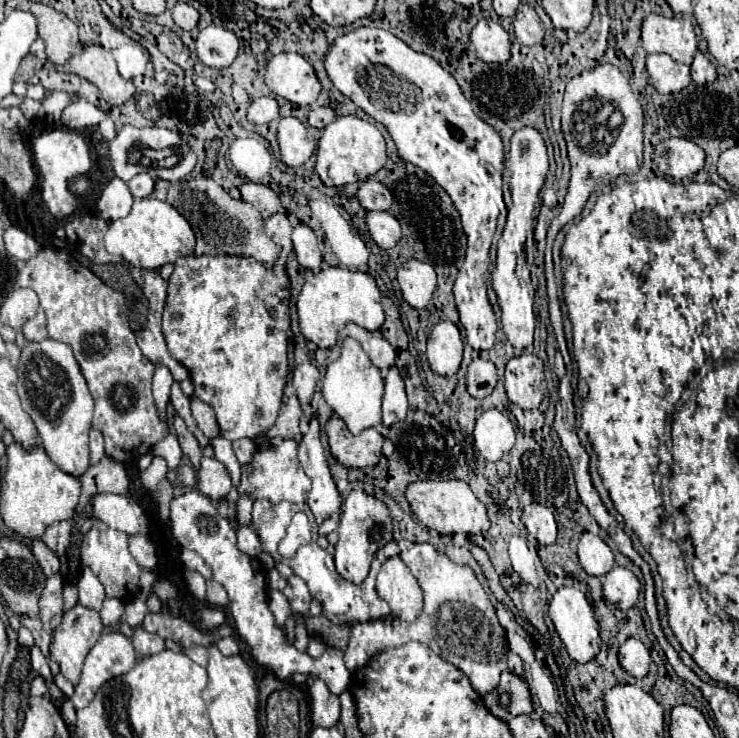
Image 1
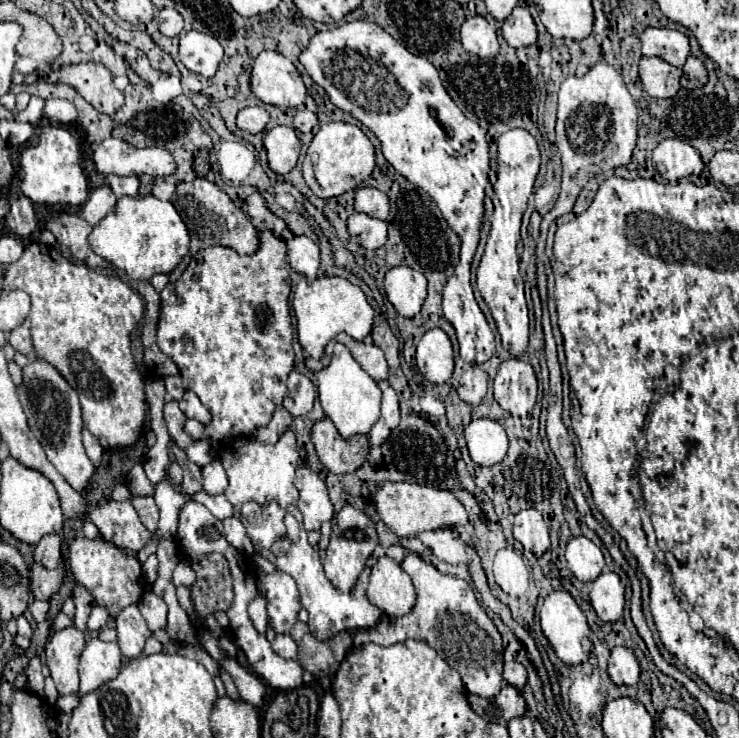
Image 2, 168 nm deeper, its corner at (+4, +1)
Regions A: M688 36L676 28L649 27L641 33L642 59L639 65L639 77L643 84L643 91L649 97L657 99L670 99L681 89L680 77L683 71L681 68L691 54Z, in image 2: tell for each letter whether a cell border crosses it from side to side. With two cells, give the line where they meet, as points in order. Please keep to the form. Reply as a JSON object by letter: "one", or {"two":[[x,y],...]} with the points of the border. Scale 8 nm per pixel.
{"A":{"two":[[643,55],[657,55],[680,68]]}}

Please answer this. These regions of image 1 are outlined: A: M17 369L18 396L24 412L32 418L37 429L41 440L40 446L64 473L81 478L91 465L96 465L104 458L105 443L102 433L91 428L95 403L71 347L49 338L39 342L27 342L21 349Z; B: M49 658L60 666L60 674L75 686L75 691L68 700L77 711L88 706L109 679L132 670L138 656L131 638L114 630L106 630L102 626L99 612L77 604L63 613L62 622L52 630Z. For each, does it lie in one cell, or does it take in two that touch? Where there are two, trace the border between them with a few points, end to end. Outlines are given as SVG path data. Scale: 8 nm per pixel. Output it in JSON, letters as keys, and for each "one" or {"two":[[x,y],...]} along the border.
{"A":{"two":[[91,428],[88,432],[88,455],[91,464]]},"B":{"two":[[106,630],[87,652],[83,660],[79,680],[75,686]]}}

